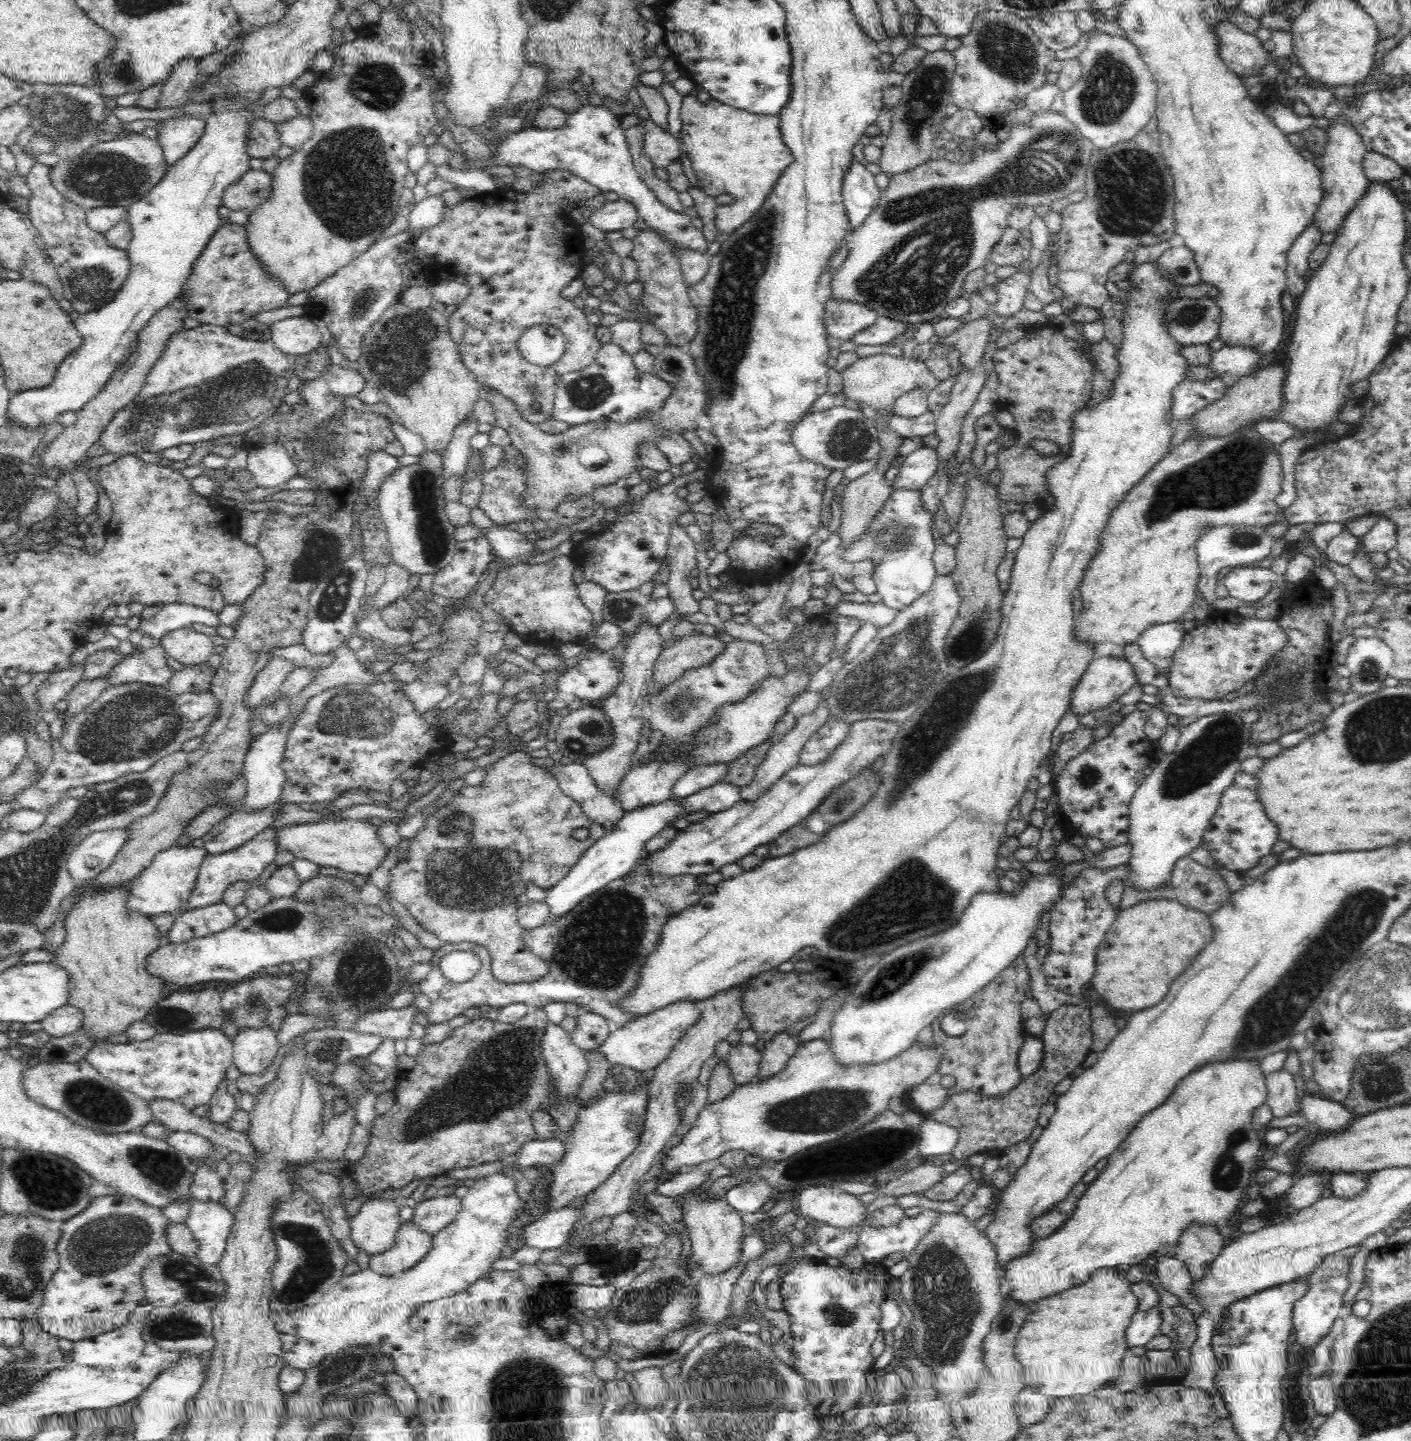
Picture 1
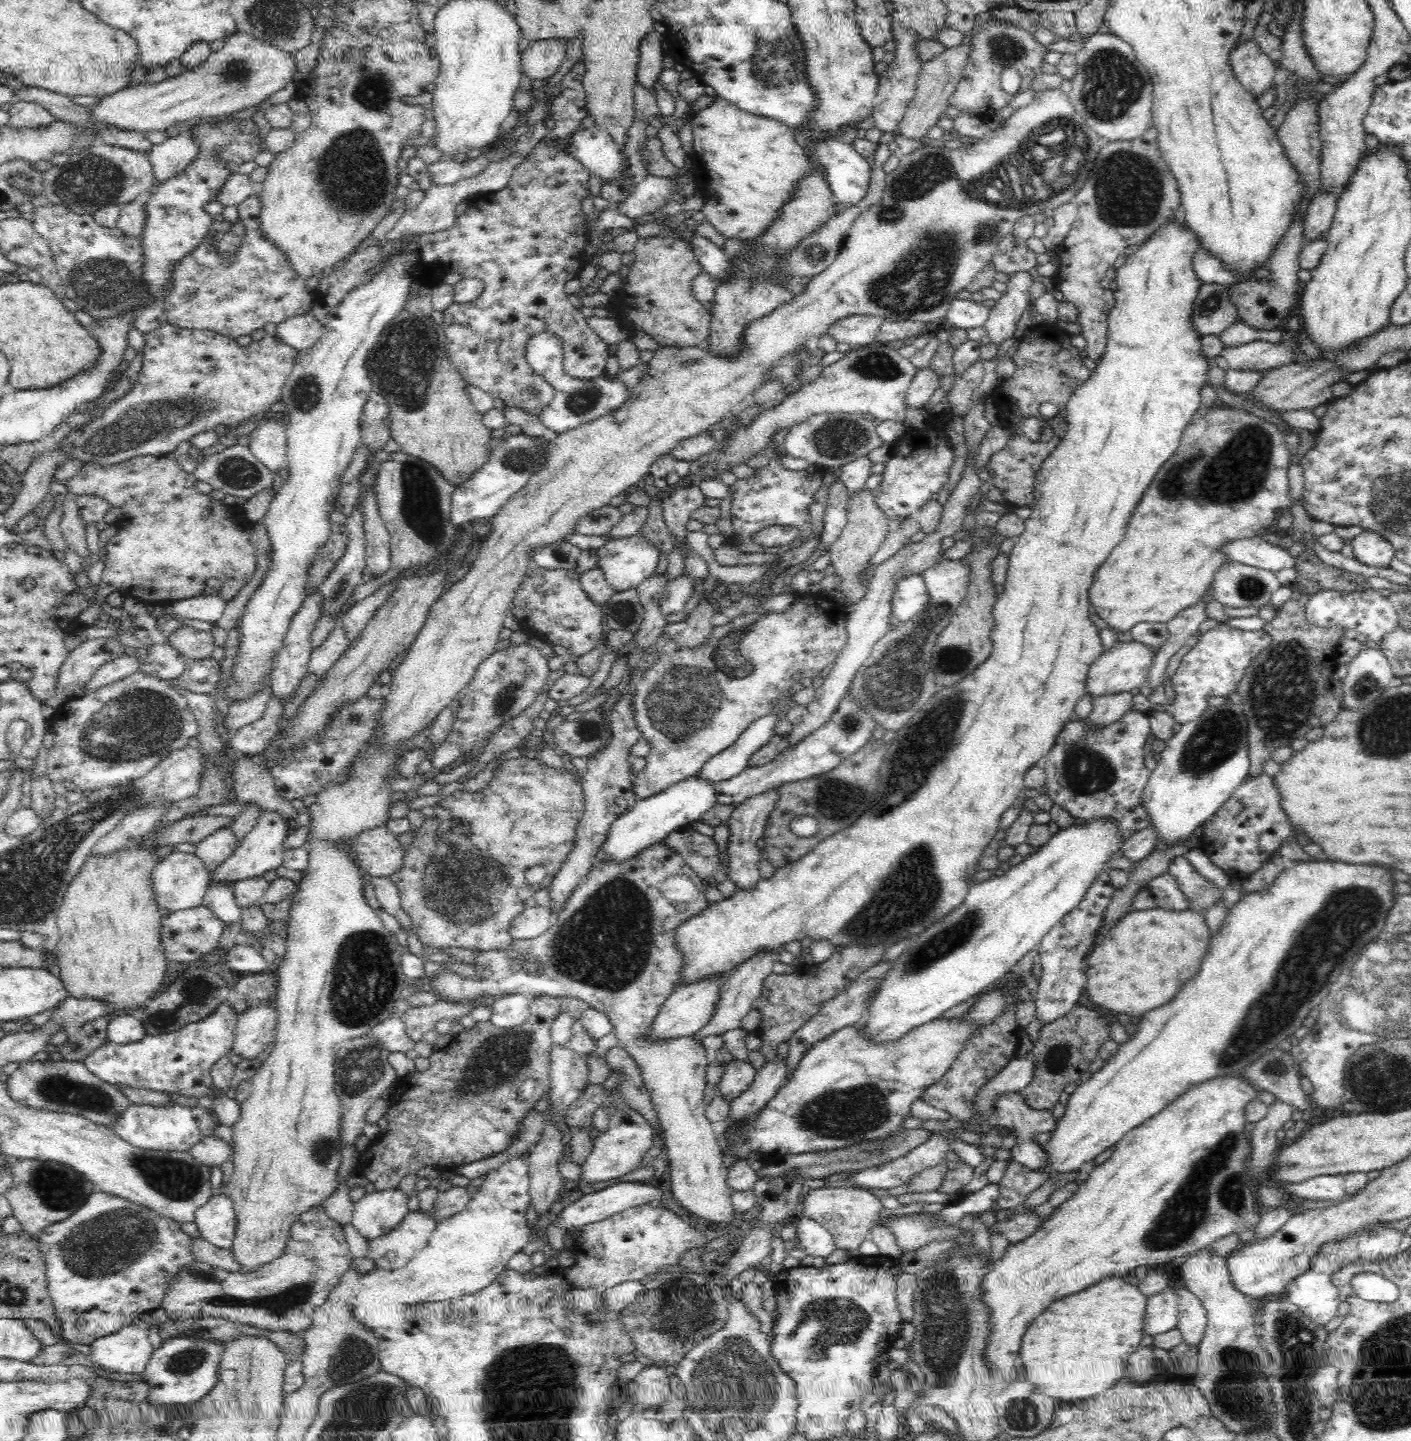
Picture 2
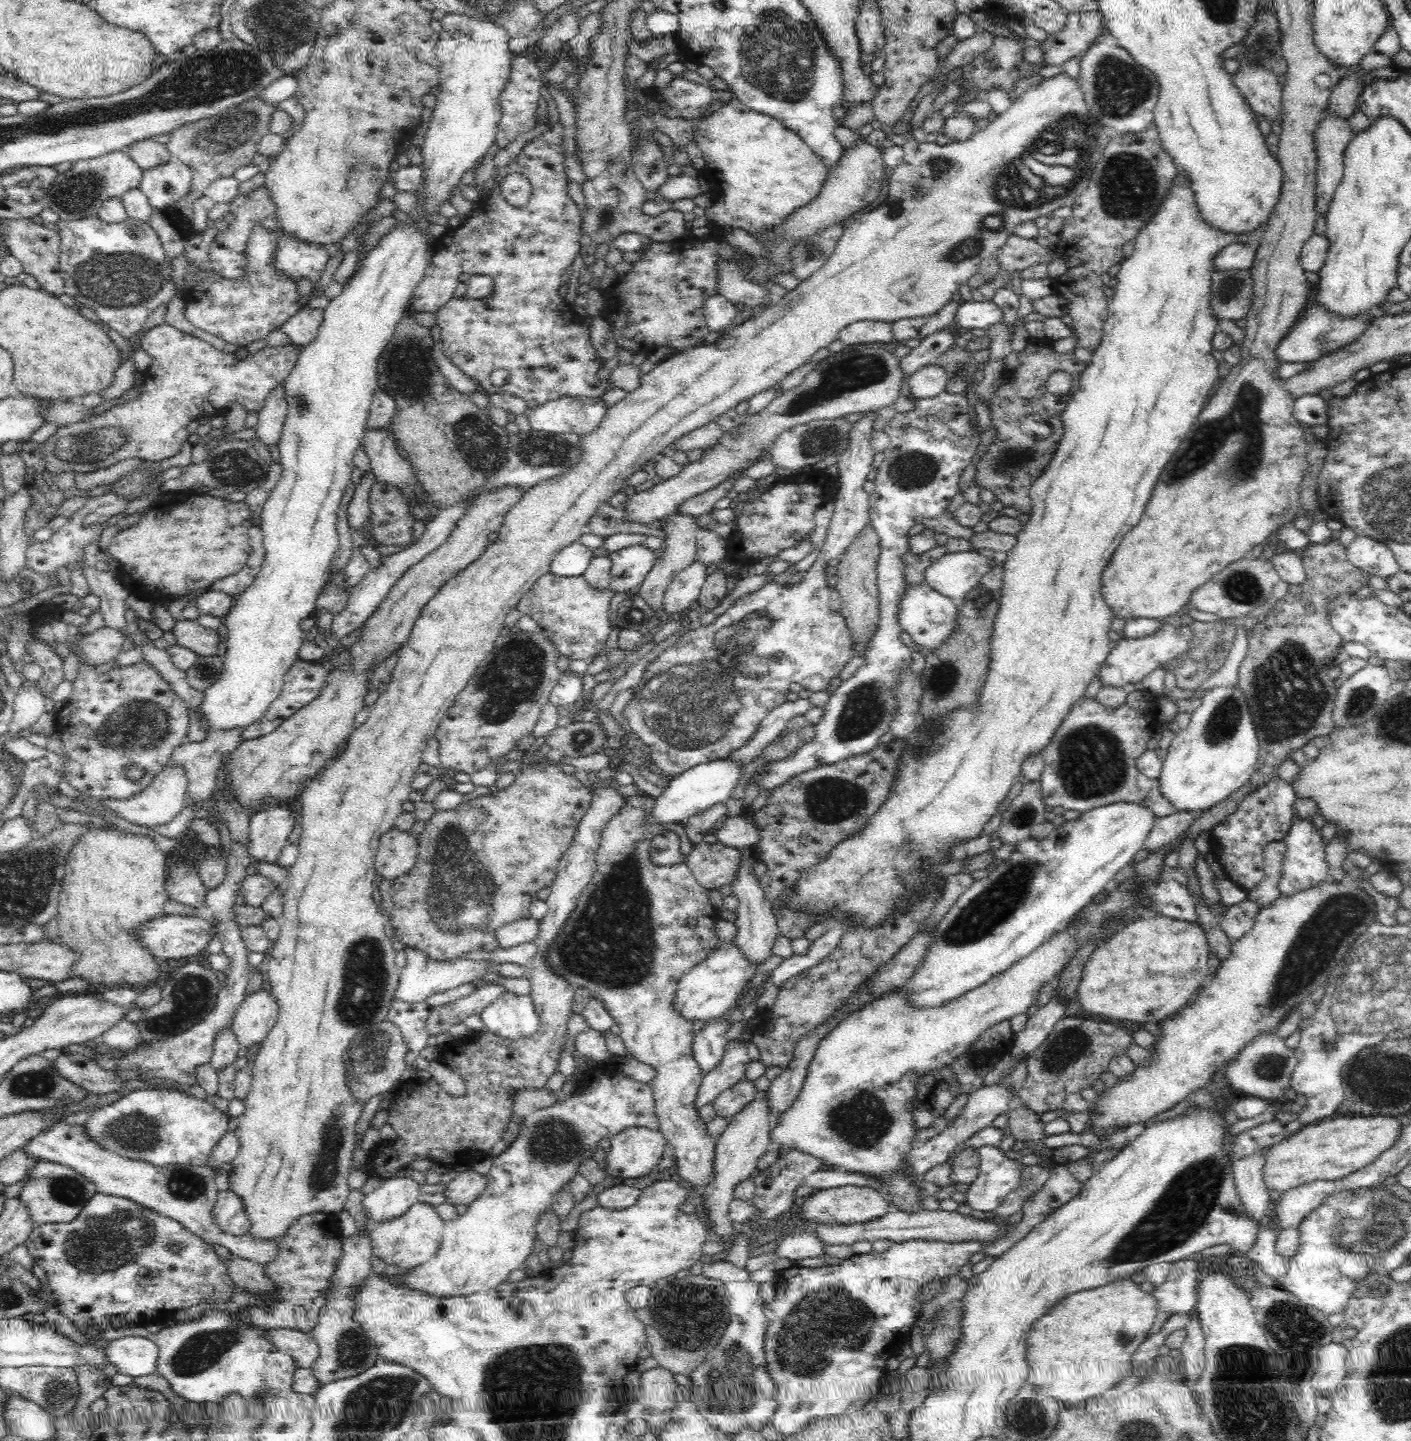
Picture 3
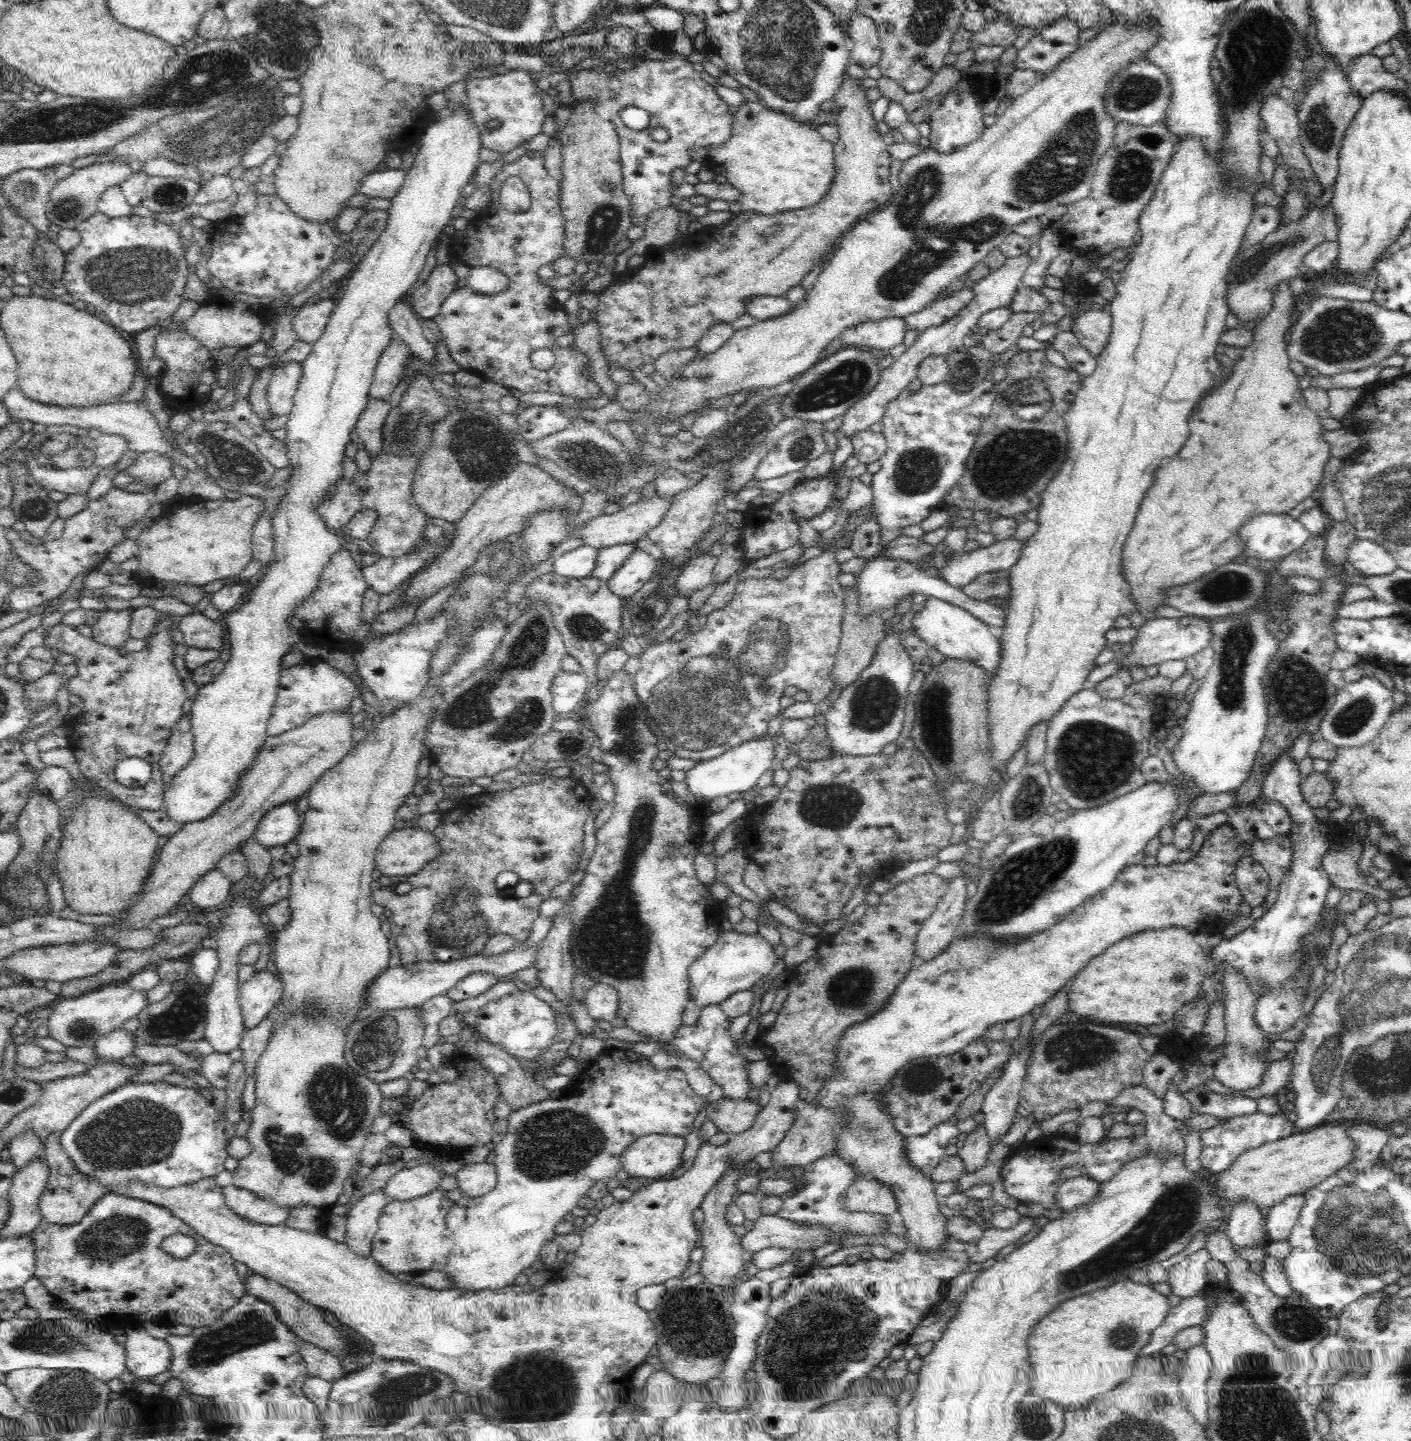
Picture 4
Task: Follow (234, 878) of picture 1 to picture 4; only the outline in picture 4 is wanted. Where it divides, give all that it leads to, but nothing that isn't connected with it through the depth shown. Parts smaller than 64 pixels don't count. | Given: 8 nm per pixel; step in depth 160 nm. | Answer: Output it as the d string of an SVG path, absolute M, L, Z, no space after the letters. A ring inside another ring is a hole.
M289 802L270 809L261 819L254 838L265 846L282 846L293 841L300 832L300 816Z

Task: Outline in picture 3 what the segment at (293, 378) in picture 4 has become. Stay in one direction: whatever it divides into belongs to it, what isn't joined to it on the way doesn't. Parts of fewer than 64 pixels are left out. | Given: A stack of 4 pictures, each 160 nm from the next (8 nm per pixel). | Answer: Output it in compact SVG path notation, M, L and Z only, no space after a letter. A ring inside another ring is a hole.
M285 380L276 384L265 399L264 407L259 411L260 417L256 427L256 438L268 447L269 444L278 444L288 414L286 401Z

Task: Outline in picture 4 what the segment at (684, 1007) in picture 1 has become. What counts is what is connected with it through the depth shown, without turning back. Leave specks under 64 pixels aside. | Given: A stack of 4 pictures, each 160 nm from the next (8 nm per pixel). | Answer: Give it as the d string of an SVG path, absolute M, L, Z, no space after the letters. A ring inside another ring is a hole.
M735 930L720 932L716 943L688 969L691 1005L700 1009L708 1004L720 1004L736 991L750 991L758 980L772 972L778 959L774 947L758 933L740 934Z

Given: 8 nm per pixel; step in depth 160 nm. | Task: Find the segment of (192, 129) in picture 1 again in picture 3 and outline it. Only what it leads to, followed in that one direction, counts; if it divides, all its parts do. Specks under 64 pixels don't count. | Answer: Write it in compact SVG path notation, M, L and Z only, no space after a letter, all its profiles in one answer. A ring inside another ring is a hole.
M179 160L145 170L140 178L140 191L147 197L152 208L171 211L191 190L193 172Z

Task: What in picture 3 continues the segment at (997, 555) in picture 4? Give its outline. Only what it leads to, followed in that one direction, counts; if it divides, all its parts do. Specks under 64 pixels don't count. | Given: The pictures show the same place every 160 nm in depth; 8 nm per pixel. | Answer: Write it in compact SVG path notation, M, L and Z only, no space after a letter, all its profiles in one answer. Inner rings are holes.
M976 551L946 553L926 569L925 582L936 592L958 602L996 565L996 556L988 558Z

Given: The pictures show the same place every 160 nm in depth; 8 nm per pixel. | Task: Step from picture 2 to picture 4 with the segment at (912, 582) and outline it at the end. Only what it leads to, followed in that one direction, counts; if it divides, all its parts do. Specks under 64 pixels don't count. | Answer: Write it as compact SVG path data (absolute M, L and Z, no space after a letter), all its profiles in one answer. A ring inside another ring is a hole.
M927 597L924 608L917 612L912 622L917 635L928 646L932 646L947 658L974 663L985 670L988 687L992 684L992 680L998 674L1001 642L990 633L986 623L972 616L967 610L934 597Z

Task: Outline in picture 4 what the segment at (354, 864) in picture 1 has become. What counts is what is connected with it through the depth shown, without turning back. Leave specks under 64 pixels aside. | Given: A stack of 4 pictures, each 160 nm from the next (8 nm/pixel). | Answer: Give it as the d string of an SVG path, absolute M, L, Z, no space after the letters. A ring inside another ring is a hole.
M412 826L390 831L376 848L375 865L384 876L405 878L424 870L425 864L441 855L441 848L432 832Z

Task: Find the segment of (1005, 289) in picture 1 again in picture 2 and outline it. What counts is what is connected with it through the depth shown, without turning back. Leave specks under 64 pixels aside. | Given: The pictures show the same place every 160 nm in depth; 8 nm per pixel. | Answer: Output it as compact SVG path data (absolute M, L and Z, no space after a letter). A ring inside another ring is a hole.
M1029 271L1011 275L1006 294L990 309L988 320L983 324L992 344L1000 346L1004 340L1013 338L1018 321L1026 310L1030 298L1030 286L1035 278Z

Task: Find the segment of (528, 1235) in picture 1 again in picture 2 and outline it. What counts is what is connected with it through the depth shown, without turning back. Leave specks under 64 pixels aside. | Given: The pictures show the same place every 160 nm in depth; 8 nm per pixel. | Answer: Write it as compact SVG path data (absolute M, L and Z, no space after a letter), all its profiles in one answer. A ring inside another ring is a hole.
M622 1181L620 1183L616 1183L612 1186L608 1186L606 1188L603 1188L599 1191L595 1191L593 1193L590 1193L590 1194L587 1194L587 1195L584 1195L582 1196L579 1200L575 1201L573 1204L571 1204L570 1206L566 1207L565 1209L562 1210L562 1212L560 1212L559 1216L557 1217L557 1220L558 1220L558 1225L556 1225L556 1228L559 1228L557 1226L562 1226L562 1228L570 1228L570 1226L584 1226L584 1224L590 1224L590 1222L598 1222L598 1221L601 1221L601 1220L604 1220L605 1218L610 1218L610 1216L612 1216L613 1214L618 1214L618 1213L621 1213L621 1212L624 1212L624 1210L626 1209L629 1209L629 1208L634 1208L634 1207L637 1207L637 1206L642 1206L642 1205L645 1205L645 1204L648 1204L649 1202L652 1202L652 1200L657 1200L657 1199L661 1199L662 1198L662 1194L664 1194L665 1192L660 1189L660 1186L653 1186L653 1185L646 1185L645 1182L632 1182L632 1181Z

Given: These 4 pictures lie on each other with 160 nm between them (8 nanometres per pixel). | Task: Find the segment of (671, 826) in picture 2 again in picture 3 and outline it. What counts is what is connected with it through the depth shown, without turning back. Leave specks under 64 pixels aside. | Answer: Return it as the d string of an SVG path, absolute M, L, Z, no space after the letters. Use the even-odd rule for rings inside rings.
M727 758L698 764L677 774L669 781L668 788L656 798L653 812L655 822L685 822L694 814L710 808L712 804L725 803L742 780L746 764Z

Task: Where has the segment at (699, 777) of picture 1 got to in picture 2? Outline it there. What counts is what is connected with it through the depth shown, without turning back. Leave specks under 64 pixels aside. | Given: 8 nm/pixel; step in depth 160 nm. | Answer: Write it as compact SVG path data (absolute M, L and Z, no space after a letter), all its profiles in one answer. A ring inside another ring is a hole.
M772 712L752 722L732 746L706 762L700 769L699 777L719 783L741 773L749 766L750 757L775 735L778 721L777 713Z

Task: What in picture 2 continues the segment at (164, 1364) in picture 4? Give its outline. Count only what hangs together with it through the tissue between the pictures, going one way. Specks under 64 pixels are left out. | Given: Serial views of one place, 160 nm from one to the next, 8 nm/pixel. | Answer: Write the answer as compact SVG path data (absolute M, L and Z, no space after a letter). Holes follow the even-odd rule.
M163 1308L148 1311L140 1316L136 1322L121 1328L116 1334L104 1335L96 1339L92 1344L92 1362L100 1364L104 1370L120 1374L142 1374L150 1362L154 1347L148 1341L147 1328L153 1324L162 1324L170 1320Z

